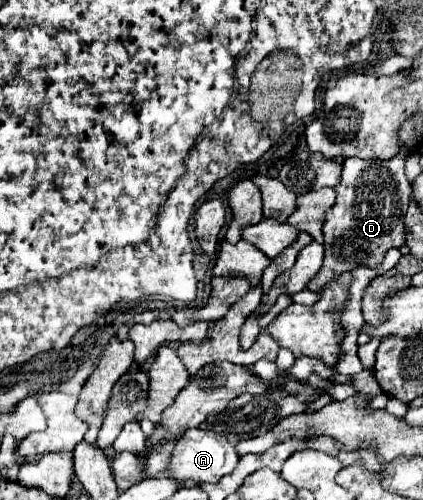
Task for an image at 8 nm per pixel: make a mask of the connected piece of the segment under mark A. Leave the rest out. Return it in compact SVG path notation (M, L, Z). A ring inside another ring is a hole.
M187 429L183 437L175 443L171 463L167 467L167 477L183 481L195 481L195 483L217 483L223 475L231 473L239 463L239 455L235 447L219 433L205 431L205 429Z

